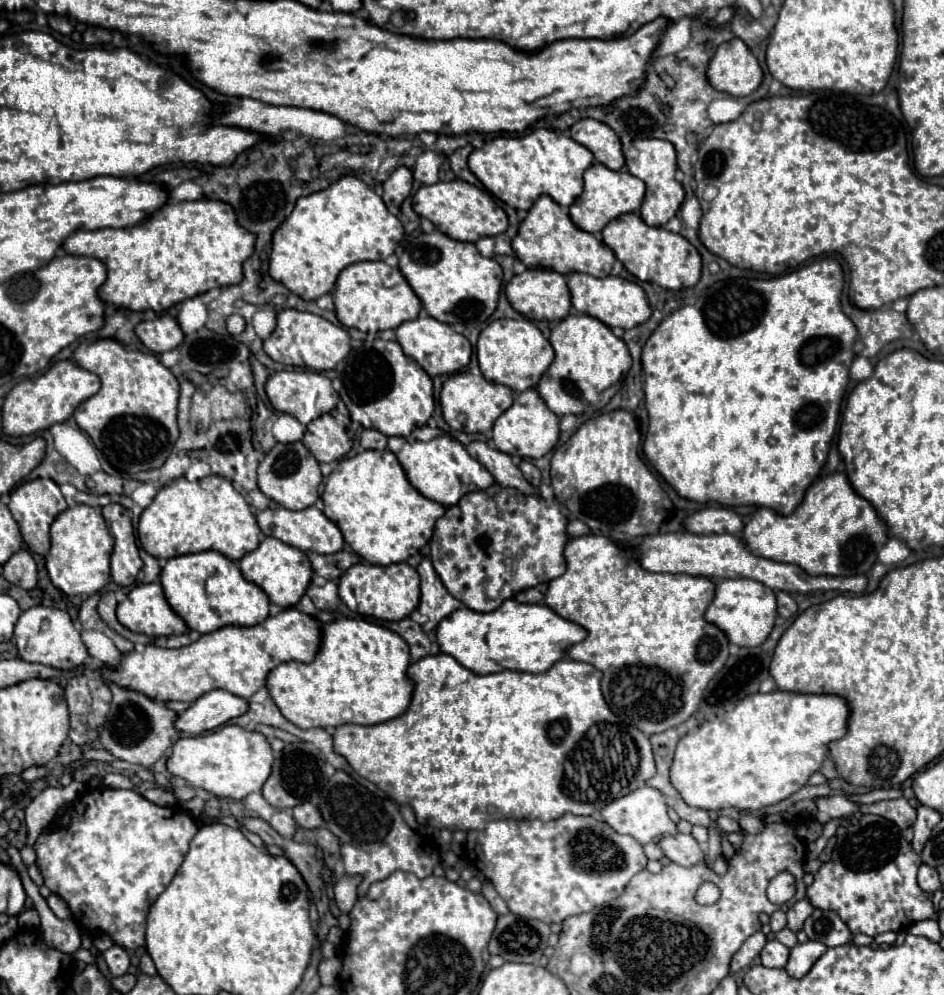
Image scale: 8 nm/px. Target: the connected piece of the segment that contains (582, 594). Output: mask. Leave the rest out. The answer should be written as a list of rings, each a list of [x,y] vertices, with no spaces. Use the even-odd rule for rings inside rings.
[[[595,533],[571,539],[563,555],[567,571],[565,575],[549,581],[545,605],[587,631],[585,641],[567,649],[567,657],[591,663],[603,671],[601,691],[609,709],[621,721],[637,727],[639,731],[647,735],[663,733],[687,721],[697,711],[707,683],[723,669],[723,663],[729,657],[725,633],[703,617],[715,595],[713,581],[691,575],[649,573],[639,567],[635,551],[621,547],[611,537]]]

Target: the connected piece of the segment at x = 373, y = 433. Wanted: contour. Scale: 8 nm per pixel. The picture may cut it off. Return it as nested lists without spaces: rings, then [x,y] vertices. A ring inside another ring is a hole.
[[[365,429],[361,435],[361,447],[363,449],[385,449],[387,447],[387,437],[377,431],[377,429]]]

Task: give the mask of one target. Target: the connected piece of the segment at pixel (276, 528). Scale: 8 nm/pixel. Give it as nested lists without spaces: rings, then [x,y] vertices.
[[[311,505],[303,511],[291,511],[291,509],[285,509],[285,507],[273,507],[273,509],[267,509],[267,511],[257,511],[257,525],[265,535],[277,537],[279,541],[283,541],[287,545],[293,545],[301,551],[337,553],[345,545],[339,527],[333,521],[329,521],[323,515],[323,511],[317,509],[315,505]]]

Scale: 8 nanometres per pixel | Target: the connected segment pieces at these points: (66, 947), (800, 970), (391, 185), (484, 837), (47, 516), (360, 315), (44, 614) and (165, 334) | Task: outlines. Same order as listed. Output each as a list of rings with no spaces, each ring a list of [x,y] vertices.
[[[9,847],[7,851],[11,855],[13,865],[19,869],[23,887],[41,917],[41,935],[45,937],[47,947],[55,947],[57,951],[63,951],[63,953],[75,953],[81,947],[81,933],[79,933],[77,923],[73,919],[59,919],[53,915],[53,911],[47,907],[47,901],[39,895],[39,887],[29,879],[27,867],[21,863],[19,851],[13,847]]]
[[[807,941],[807,943],[799,943],[791,949],[789,955],[789,963],[787,963],[787,973],[795,979],[801,979],[803,975],[809,973],[809,969],[813,967],[813,963],[827,951],[827,947],[819,941]]]
[[[397,167],[391,177],[383,183],[383,201],[387,209],[397,215],[403,199],[411,193],[413,187],[413,173],[407,167]]]
[[[563,815],[553,821],[489,821],[483,831],[469,831],[465,855],[493,883],[507,901],[511,913],[527,919],[539,919],[547,925],[561,923],[571,915],[587,913],[623,893],[631,877],[647,867],[643,847],[631,835],[615,833],[607,823],[595,817]]]
[[[33,479],[33,481],[19,485],[11,493],[11,501],[9,501],[9,511],[15,517],[15,521],[19,523],[23,541],[27,543],[27,547],[33,553],[39,553],[39,555],[45,555],[49,551],[49,527],[51,527],[53,519],[65,509],[67,509],[65,497],[61,495],[59,485],[51,479]]]
[[[363,261],[345,267],[331,291],[335,315],[345,327],[355,327],[363,333],[379,333],[397,329],[401,323],[417,319],[421,301],[401,275],[399,267],[389,267],[385,261]]]
[[[31,607],[31,609],[23,611],[19,617],[19,623],[15,625],[13,639],[17,645],[19,657],[23,661],[49,665],[49,667],[55,667],[61,671],[71,671],[71,669],[81,667],[87,659],[87,647],[81,641],[79,631],[73,627],[71,617],[61,609]]]
[[[159,315],[155,321],[141,321],[135,327],[135,333],[153,353],[171,351],[183,341],[183,331],[179,331],[179,325],[171,315]]]

